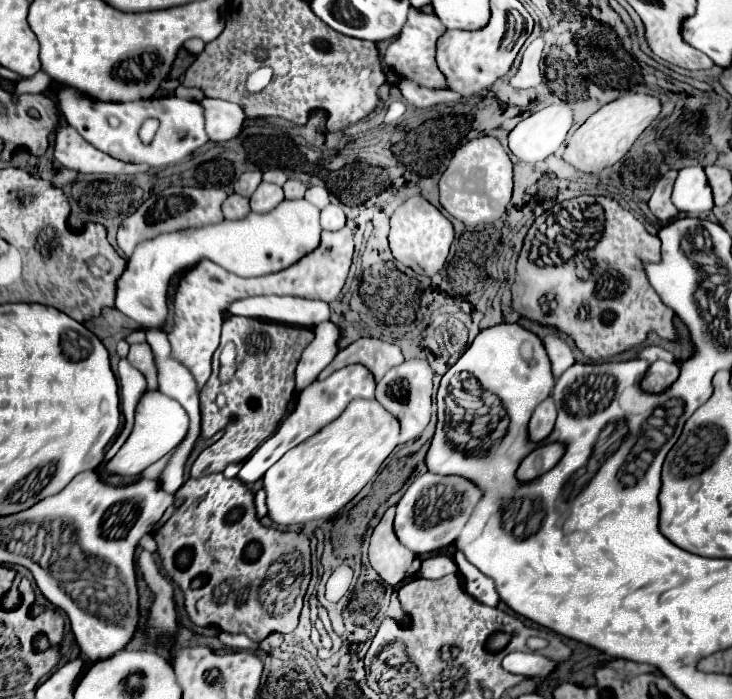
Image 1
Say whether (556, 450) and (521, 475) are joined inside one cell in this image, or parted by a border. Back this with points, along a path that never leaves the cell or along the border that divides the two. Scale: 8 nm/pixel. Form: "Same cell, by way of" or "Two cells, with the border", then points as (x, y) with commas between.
Same cell, by way of (548, 450)

